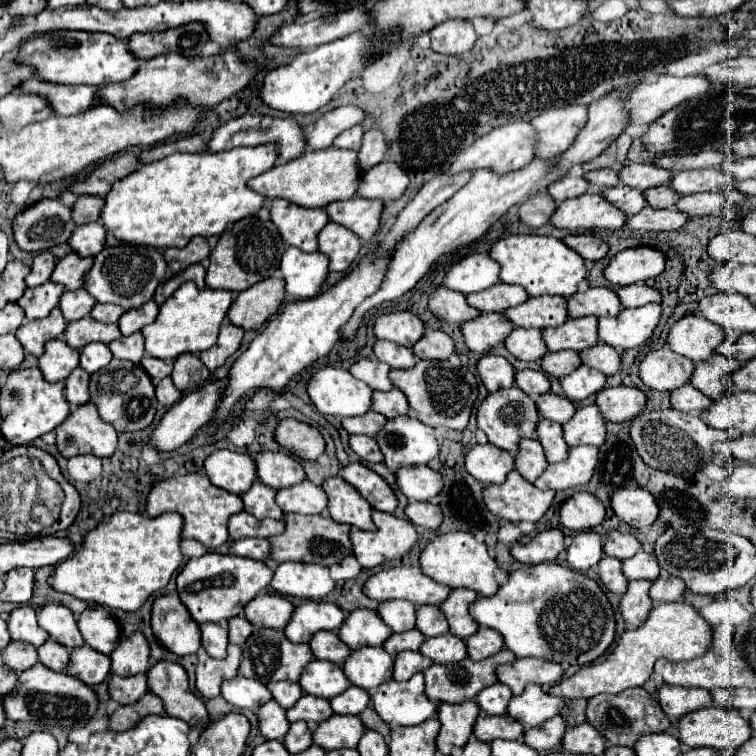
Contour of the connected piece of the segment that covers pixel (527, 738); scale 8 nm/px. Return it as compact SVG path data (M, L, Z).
M555 716L551 720L543 722L543 726L529 728L523 736L523 742L527 746L531 746L533 750L551 750L551 748L561 746L565 730L567 730L565 720L561 716Z

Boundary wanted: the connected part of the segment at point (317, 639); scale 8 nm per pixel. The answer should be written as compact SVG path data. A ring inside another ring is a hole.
M327 630L317 632L317 634L311 638L309 646L311 646L315 658L319 658L319 660L329 660L329 662L339 664L339 666L341 666L341 664L345 662L345 658L351 654L351 648L349 648L347 644L343 644L335 632L327 632Z

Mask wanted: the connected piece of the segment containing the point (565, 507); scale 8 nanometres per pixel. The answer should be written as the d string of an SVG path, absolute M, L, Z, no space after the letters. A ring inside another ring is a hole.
M577 492L569 500L565 500L559 508L561 526L583 532L601 524L605 518L605 506L601 500L589 492Z

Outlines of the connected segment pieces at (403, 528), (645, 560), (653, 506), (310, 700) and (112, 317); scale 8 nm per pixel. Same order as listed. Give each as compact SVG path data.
M373 510L373 522L377 524L375 532L363 532L359 528L351 530L353 552L363 568L375 568L407 554L419 538L409 520L401 520L393 514Z
M639 552L635 554L633 558L629 560L623 560L623 574L629 578L629 580L657 580L659 574L661 574L661 568L657 564L657 558L653 554L647 554L647 552Z
M621 488L611 494L611 506L619 520L627 522L633 528L645 528L651 526L659 516L659 506L643 488Z
M305 694L293 708L287 710L289 722L303 720L319 724L319 722L323 722L323 720L327 720L331 716L333 716L331 702L323 700L323 698L317 698L317 696L309 696L309 694Z
M95 304L91 310L91 318L101 322L117 322L125 310L115 304Z

